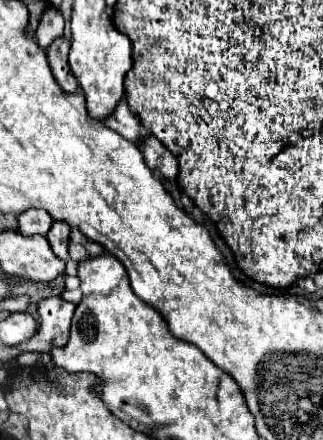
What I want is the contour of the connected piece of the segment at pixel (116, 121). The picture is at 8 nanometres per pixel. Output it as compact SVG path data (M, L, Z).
M127 100L119 102L119 108L115 108L115 114L111 114L111 118L107 118L105 122L111 130L119 132L123 138L135 142L137 146L141 146L141 138L143 138L143 128L141 122L137 120L137 116L129 110Z

